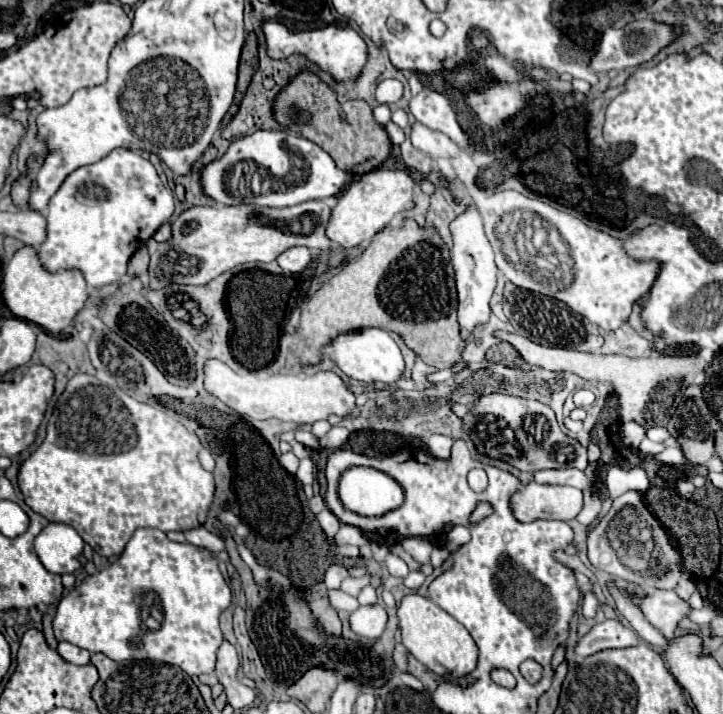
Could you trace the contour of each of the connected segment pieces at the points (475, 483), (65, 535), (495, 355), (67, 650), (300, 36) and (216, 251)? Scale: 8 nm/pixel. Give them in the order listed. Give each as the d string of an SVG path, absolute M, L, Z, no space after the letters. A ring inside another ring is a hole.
M475 468L469 472L469 486L475 490L475 492L483 492L487 488L487 476L483 470Z
M47 524L41 532L41 536L37 536L37 556L41 560L41 564L53 572L53 574L67 574L67 572L75 572L81 568L81 554L83 554L83 538L69 526L69 524Z
M495 344L493 348L487 350L485 358L489 362L499 362L499 364L505 364L505 366L523 366L523 358L509 344Z
M61 642L59 648L57 648L57 652L59 652L59 656L63 660L67 660L71 664L87 664L89 656L91 656L87 650L81 650L81 648L77 648L77 646L69 644L69 642Z
M265 20L261 28L267 42L267 54L273 60L285 60L291 54L301 54L309 62L317 64L323 72L333 76L335 82L345 82L345 84L355 82L361 76L363 66L367 64L367 44L361 34L349 26L329 24L307 32L289 32L281 22Z
M321 200L287 208L251 208L251 204L193 206L181 212L171 224L171 238L167 242L147 242L151 254L147 290L161 290L169 284L205 286L239 264L273 262L293 246L325 250L331 244L325 236L329 216L331 210ZM261 220L265 220L265 224Z

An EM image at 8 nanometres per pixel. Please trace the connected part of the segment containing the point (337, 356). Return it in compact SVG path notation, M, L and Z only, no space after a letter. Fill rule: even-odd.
M367 328L367 330L359 330L359 332L341 334L325 350L331 356L331 360L349 378L355 378L365 384L391 386L403 376L403 370L405 370L405 362L403 362L403 356L401 356L397 342L391 338L391 334L387 334L385 330L379 330L379 328Z

